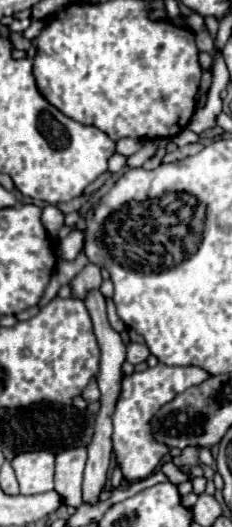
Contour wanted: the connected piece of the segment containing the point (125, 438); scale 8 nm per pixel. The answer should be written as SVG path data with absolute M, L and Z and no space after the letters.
M157 364L155 368L147 368L143 372L133 372L133 376L123 376L123 390L113 414L113 454L117 456L123 476L127 480L143 480L157 470L161 458L169 454L165 444L157 444L151 436L149 420L153 414L167 402L171 402L177 394L185 392L191 386L203 384L211 374L203 372L203 368L195 366L165 366Z

